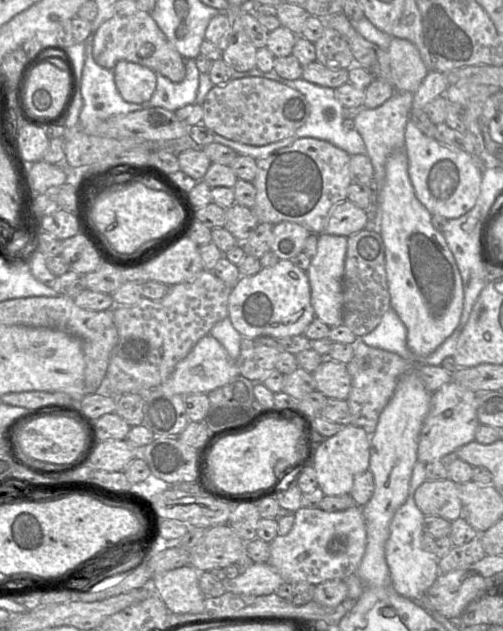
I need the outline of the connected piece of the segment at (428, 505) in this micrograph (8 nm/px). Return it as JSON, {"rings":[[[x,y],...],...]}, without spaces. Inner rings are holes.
{"rings":[[[451,479],[426,480],[415,491],[414,500],[422,513],[454,521],[463,516],[458,485]]]}

